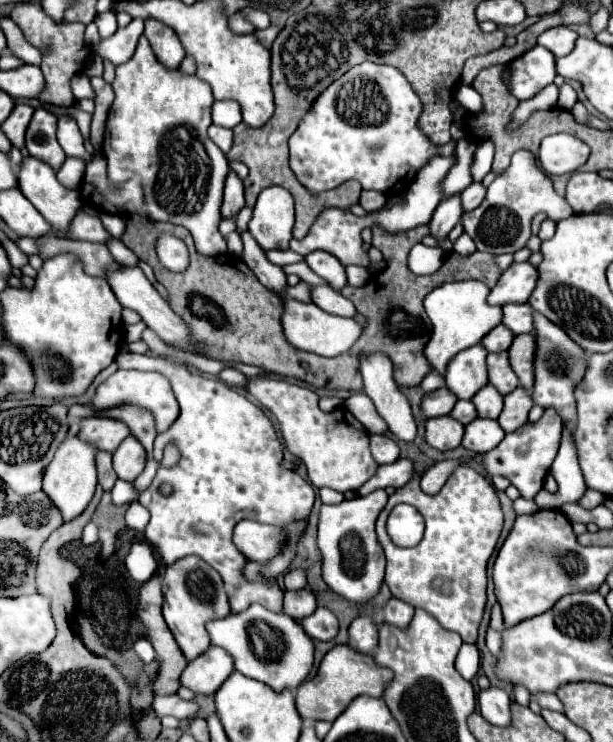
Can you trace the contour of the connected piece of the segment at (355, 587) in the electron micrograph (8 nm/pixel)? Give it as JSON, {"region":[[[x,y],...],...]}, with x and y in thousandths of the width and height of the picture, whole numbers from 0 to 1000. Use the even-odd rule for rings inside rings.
{"region":[[[615,659],[595,670],[563,673],[553,681],[524,681],[517,735],[527,748],[527,783],[569,810],[599,810],[622,791],[631,756],[612,721],[612,702],[628,678],[631,664]]]}

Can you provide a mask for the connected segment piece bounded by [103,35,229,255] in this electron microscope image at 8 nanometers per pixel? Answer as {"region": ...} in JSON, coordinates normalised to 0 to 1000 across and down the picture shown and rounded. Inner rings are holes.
{"region":[[[233,47],[227,50],[220,74],[207,85],[194,88],[188,93],[188,98],[191,98],[191,104],[184,109],[188,136],[178,147],[178,160],[171,168],[175,182],[171,182],[171,195],[168,195],[171,214],[178,209],[175,236],[178,236],[181,247],[188,252],[197,252],[210,241],[227,239],[233,244],[233,265],[237,265],[237,276],[240,276],[240,292],[246,298],[272,298],[272,301],[299,303],[302,309],[308,309],[308,314],[318,325],[318,336],[328,344],[370,341],[367,322],[361,319],[354,306],[361,298],[357,282],[361,282],[364,247],[374,233],[374,222],[370,222],[367,206],[338,185],[338,171],[344,168],[344,142],[351,136],[341,123],[341,115],[328,112],[318,101],[305,104],[305,101],[295,101],[292,96],[269,93],[253,80],[253,74],[243,63],[243,55]],[[289,171],[308,174],[318,187],[308,187],[308,193],[305,190],[292,193],[289,187],[279,185],[279,177]],[[318,190],[328,193],[334,201],[328,204],[325,195],[315,195]]]}

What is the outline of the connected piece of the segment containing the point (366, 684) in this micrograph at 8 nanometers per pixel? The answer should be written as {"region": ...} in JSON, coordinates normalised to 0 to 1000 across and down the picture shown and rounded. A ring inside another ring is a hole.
{"region":[[[550,869],[543,872],[524,891],[520,904],[511,915],[501,915],[498,920],[488,923],[481,934],[481,950],[491,964],[491,969],[514,969],[514,972],[543,972],[556,958],[569,950],[573,942],[586,937],[602,937],[602,939],[622,939],[622,931],[628,920],[635,918],[635,907],[608,894],[608,888],[599,883],[589,883],[566,869]]]}

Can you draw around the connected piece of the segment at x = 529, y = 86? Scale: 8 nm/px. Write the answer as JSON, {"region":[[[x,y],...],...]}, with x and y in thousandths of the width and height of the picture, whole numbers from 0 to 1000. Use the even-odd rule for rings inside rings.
{"region":[[[873,61],[869,69],[830,85],[824,96],[824,109],[830,115],[830,123],[843,133],[866,133],[889,115],[902,112],[905,101],[909,98],[902,71],[883,61]]]}

